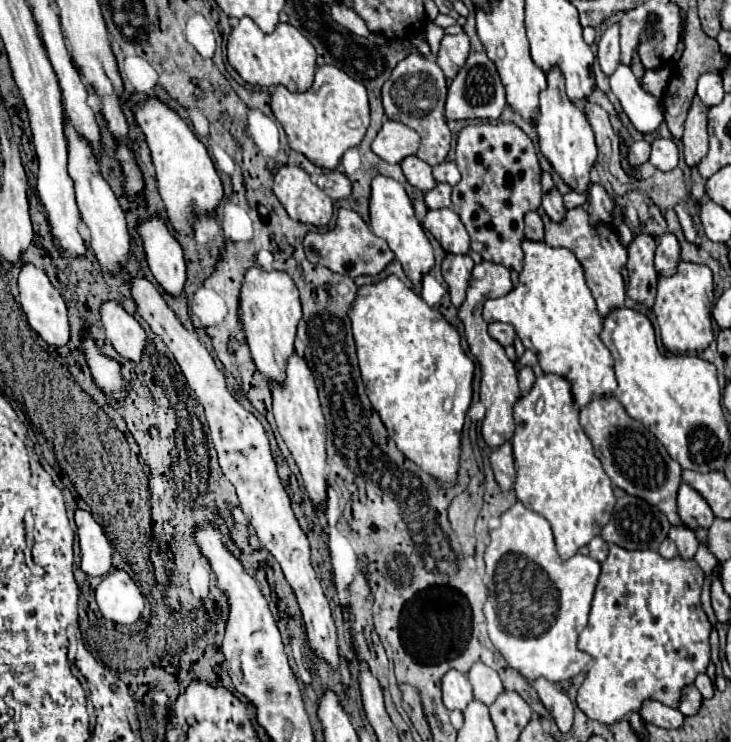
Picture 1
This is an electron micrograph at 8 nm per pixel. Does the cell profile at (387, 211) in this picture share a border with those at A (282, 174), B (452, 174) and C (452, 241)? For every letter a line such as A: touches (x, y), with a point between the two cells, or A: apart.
A: apart
B: apart
C: touches (423, 227)

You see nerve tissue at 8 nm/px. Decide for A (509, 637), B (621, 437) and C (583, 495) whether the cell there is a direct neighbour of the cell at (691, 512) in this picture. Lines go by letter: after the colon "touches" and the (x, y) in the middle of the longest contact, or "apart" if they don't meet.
A: apart
B: touches (677, 505)
C: apart

